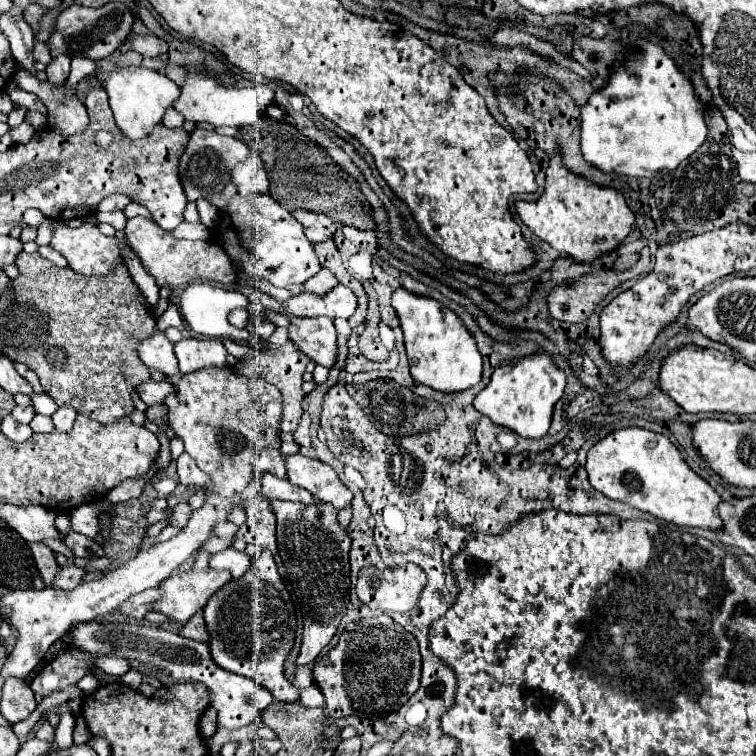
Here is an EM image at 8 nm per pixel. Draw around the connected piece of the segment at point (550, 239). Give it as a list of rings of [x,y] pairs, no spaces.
[[[555,156],[551,160],[549,168],[547,168],[547,182],[545,182],[545,192],[541,194],[541,198],[537,202],[519,200],[517,202],[517,212],[519,212],[521,222],[535,236],[539,236],[543,242],[553,246],[557,252],[571,256],[579,264],[591,264],[591,262],[603,258],[605,254],[611,254],[629,236],[629,232],[633,230],[633,224],[635,224],[635,214],[629,210],[629,206],[627,206],[627,202],[625,202],[621,192],[617,192],[613,188],[595,186],[593,182],[571,174],[563,166],[561,156]]]

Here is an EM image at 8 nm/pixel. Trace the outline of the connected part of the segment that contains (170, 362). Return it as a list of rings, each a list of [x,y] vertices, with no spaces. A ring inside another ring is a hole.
[[[155,332],[149,340],[139,344],[139,356],[147,368],[159,370],[167,378],[179,376],[177,358],[173,352],[173,344],[165,338],[163,332]]]

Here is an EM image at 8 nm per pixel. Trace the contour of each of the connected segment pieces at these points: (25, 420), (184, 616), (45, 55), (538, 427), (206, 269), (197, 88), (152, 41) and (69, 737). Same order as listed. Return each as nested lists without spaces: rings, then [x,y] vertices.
[[[15,406],[11,416],[13,416],[13,420],[17,420],[21,424],[29,424],[31,418],[35,416],[35,410],[33,408],[23,408],[23,406]]]
[[[187,570],[171,576],[159,584],[163,600],[159,600],[153,610],[167,614],[171,620],[187,622],[197,610],[203,610],[209,598],[229,580],[231,574],[225,570],[207,570],[205,574]]]
[[[37,42],[35,48],[33,48],[33,58],[37,62],[43,62],[43,64],[49,64],[51,62],[51,54],[49,54],[49,48],[45,42]]]
[[[531,354],[519,360],[501,362],[491,376],[491,382],[475,396],[473,406],[493,424],[509,428],[523,438],[543,438],[549,432],[553,406],[565,388],[565,374],[559,370],[549,354]]]
[[[143,216],[129,218],[123,232],[125,232],[127,244],[133,248],[133,252],[137,252],[143,266],[157,280],[159,288],[161,286],[177,288],[181,284],[189,284],[195,280],[213,280],[219,284],[235,282],[235,270],[233,270],[231,258],[219,244],[205,242],[205,240],[177,240],[177,238],[169,236],[153,220],[147,220]]]
[[[203,68],[189,70],[187,82],[181,88],[179,100],[173,104],[179,114],[185,116],[185,120],[191,122],[209,122],[213,126],[233,126],[243,128],[255,124],[267,110],[267,106],[273,102],[273,90],[269,86],[251,86],[251,88],[227,88],[219,84],[217,80],[205,76]]]
[[[147,34],[147,36],[133,36],[131,38],[131,48],[143,56],[149,58],[157,58],[159,54],[167,52],[167,42],[157,38],[155,34]]]
[[[63,714],[59,726],[55,728],[55,744],[57,748],[69,748],[73,744],[73,728],[75,728],[75,716]]]

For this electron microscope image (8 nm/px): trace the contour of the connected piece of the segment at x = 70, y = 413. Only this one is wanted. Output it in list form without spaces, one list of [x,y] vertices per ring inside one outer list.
[[[71,406],[57,408],[57,412],[51,416],[53,418],[53,424],[55,424],[55,430],[57,432],[69,432],[73,428],[75,416],[77,416],[77,412]]]

